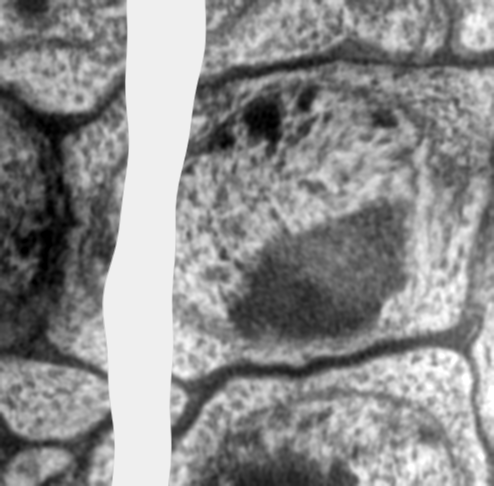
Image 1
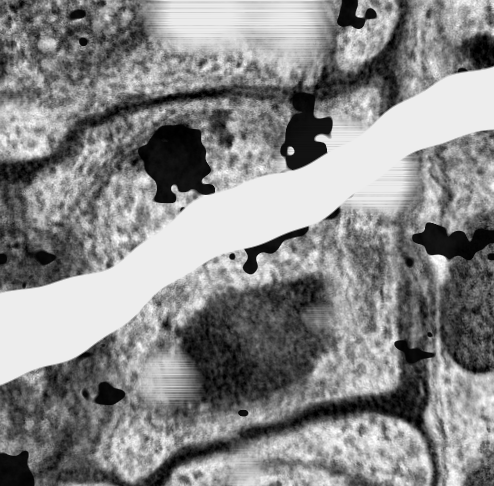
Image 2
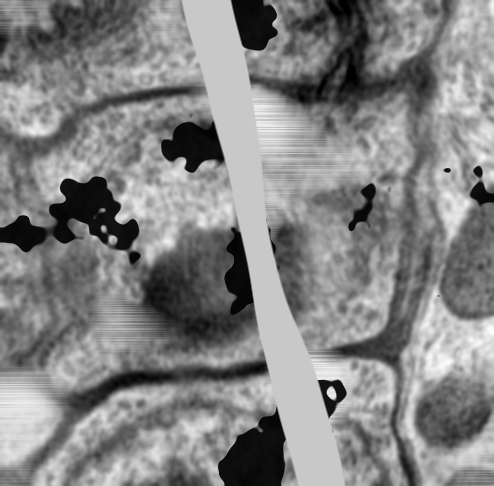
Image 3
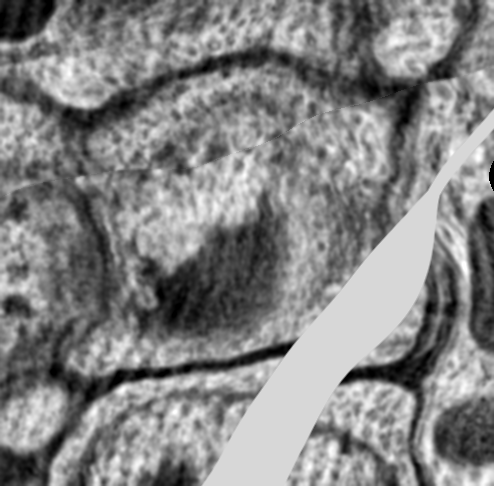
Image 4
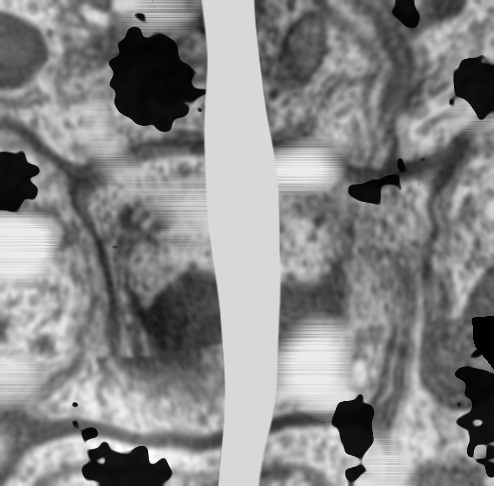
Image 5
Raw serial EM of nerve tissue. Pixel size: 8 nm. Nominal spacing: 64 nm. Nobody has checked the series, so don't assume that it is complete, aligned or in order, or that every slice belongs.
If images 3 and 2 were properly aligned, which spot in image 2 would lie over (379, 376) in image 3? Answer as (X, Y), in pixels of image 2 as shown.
(406, 437)

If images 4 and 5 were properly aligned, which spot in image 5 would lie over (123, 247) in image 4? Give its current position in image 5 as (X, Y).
(120, 285)

